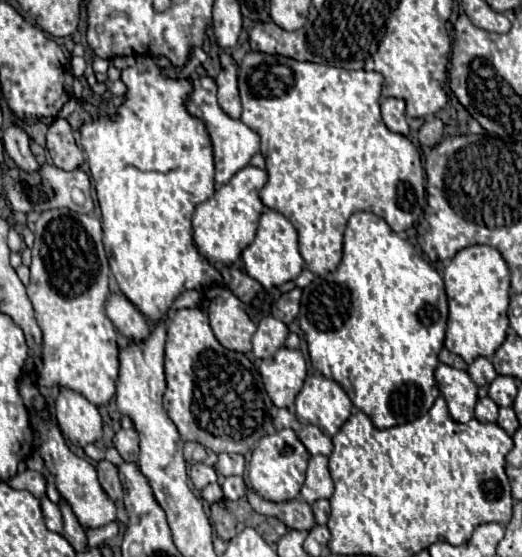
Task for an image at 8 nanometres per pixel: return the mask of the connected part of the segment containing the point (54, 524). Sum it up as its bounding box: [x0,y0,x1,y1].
[40,495,62,533]

